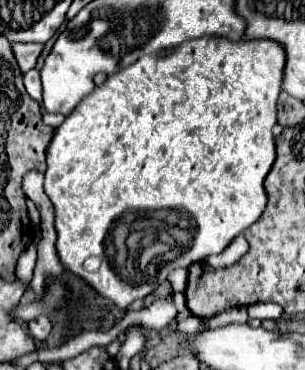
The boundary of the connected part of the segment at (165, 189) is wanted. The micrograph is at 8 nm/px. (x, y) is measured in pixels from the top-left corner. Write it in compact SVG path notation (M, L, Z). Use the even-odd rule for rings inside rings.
M206 36L206 38L184 42L182 46L170 52L148 54L146 58L140 58L138 62L130 64L126 70L120 70L118 74L110 74L102 86L98 86L92 94L82 98L82 102L64 120L64 124L56 128L46 154L48 168L46 168L44 192L54 204L54 218L58 232L56 252L62 266L70 270L74 276L82 278L100 296L112 300L120 310L124 310L134 300L146 298L156 288L156 282L160 286L162 280L166 280L172 270L188 268L190 264L200 262L212 254L220 254L238 234L242 234L248 226L252 226L262 216L268 202L264 190L264 178L270 172L276 158L272 128L276 124L276 102L280 96L284 62L286 56L282 52L282 46L272 40L230 42L224 38ZM154 232L156 232L156 240L150 242L150 236L154 236ZM90 256L100 258L100 268L96 272L88 272L84 268L84 262Z

